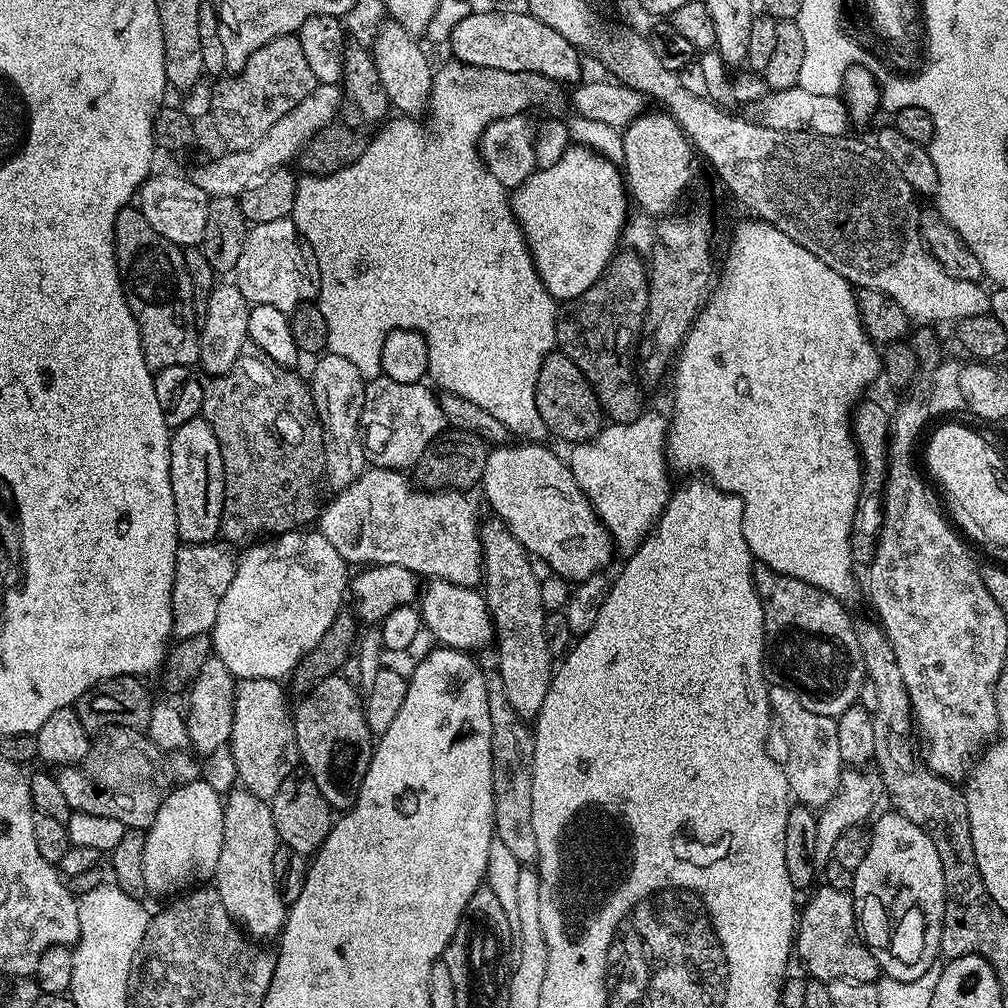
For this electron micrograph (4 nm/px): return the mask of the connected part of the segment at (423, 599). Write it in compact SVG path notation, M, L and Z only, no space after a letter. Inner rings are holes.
M439 578L429 579L427 584L427 587L423 587L418 600L421 623L430 630L433 639L439 645L457 648L460 651L473 651L486 645L489 647L493 643L495 628L481 591L458 586Z

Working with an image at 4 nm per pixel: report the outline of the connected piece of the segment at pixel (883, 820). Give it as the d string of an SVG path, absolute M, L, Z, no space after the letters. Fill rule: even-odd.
M888 810L885 816L879 816L875 817L876 825L870 828L866 858L862 858L862 866L852 873L850 895L856 907L860 934L880 964L881 973L890 980L910 982L914 978L922 978L922 974L937 963L936 956L941 955L940 935L946 898L942 858L938 858L938 850L928 833L923 832L910 818L895 810Z

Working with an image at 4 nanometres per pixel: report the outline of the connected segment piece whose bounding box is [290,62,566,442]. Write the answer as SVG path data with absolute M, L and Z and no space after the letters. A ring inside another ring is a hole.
M451 62L452 64L444 64L441 68L435 69L432 78L432 95L428 101L428 107L426 117L428 116L428 132L419 123L419 119L413 118L407 114L397 115L395 118L389 119L387 123L383 125L375 133L377 134L373 140L369 139L366 143L364 153L352 164L346 166L344 169L338 170L336 173L330 173L328 175L301 175L296 182L296 197L294 198L294 206L292 207L292 214L290 219L296 224L296 228L300 231L300 237L304 239L304 243L310 246L310 250L314 254L314 258L318 262L318 274L320 275L320 295L318 297L318 303L322 310L322 318L326 318L326 330L328 331L328 347L327 351L332 352L334 350L340 350L340 340L344 340L344 330L350 328L352 320L356 316L360 316L362 312L366 310L378 310L376 314L378 316L384 316L384 332L390 334L394 330L401 328L402 330L414 330L418 334L424 336L424 341L428 347L428 376L430 377L431 383L435 385L437 389L443 390L444 392L452 392L455 396L461 396L466 398L466 402L474 402L474 406L482 406L482 410L486 410L490 414L494 414L494 418L498 418L498 422L502 422L508 427L509 433L516 434L518 432L519 437L527 438L532 442L543 441L546 436L546 429L542 418L538 414L538 406L536 405L536 387L538 386L538 372L542 370L542 362L547 356L551 356L554 349L557 347L556 343L556 330L558 327L558 304L557 301L553 300L551 294L546 290L546 286L542 282L542 278L538 274L538 270L534 266L532 261L532 252L528 249L528 244L524 240L524 232L520 229L520 223L516 221L516 216L512 212L512 201L509 193L500 182L494 178L494 174L490 172L480 156L480 139L483 136L483 132L486 130L491 123L498 119L504 119L507 116L518 116L527 113L527 108L556 108L560 103L565 103L566 96L563 96L561 85L557 84L556 81L546 78L545 76L539 76L536 72L507 72L506 70L494 70L493 68L476 68L473 64L462 64L459 62Z

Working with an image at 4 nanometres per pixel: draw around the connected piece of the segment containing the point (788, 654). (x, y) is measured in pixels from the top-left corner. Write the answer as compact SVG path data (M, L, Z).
M759 562L752 565L752 580L756 584L756 593L760 595L760 601L764 607L764 631L766 633L766 668L770 673L772 684L780 684L786 690L790 690L794 694L794 698L798 698L798 702L802 702L802 706L806 706L806 710L814 710L814 714L822 714L839 718L851 704L857 703L860 699L860 687L864 684L866 673L864 671L864 659L862 658L862 650L858 646L858 638L854 627L853 617L848 617L848 612L843 608L841 601L835 596L831 596L829 592L818 590L814 586L810 586L806 582L802 582L798 578L790 578L784 576L781 572L776 572L773 568L767 568Z

